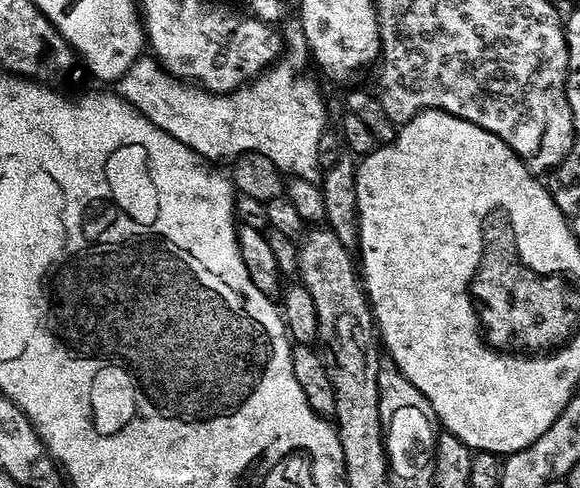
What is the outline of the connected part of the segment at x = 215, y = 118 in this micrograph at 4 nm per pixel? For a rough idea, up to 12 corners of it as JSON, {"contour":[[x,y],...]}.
{"contour":[[299,21],[214,94],[137,58],[117,93],[205,160],[319,183],[324,98]]}

